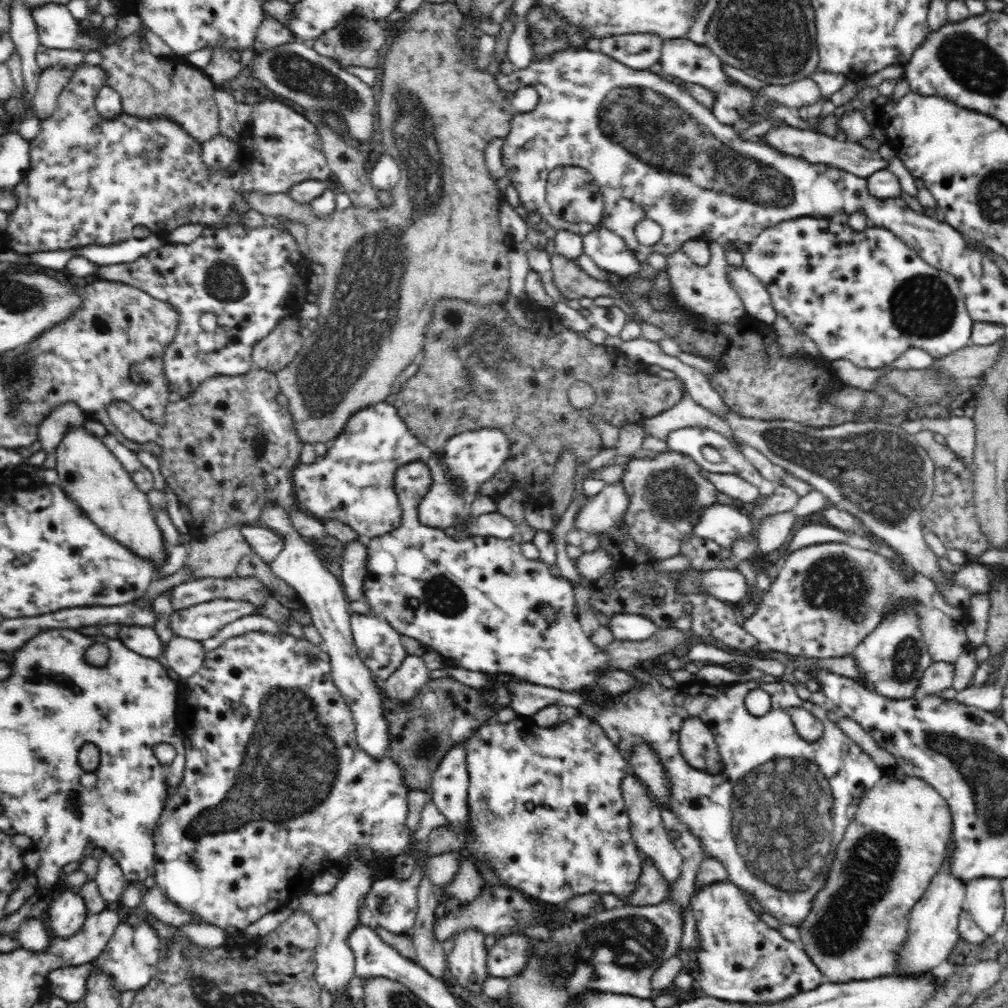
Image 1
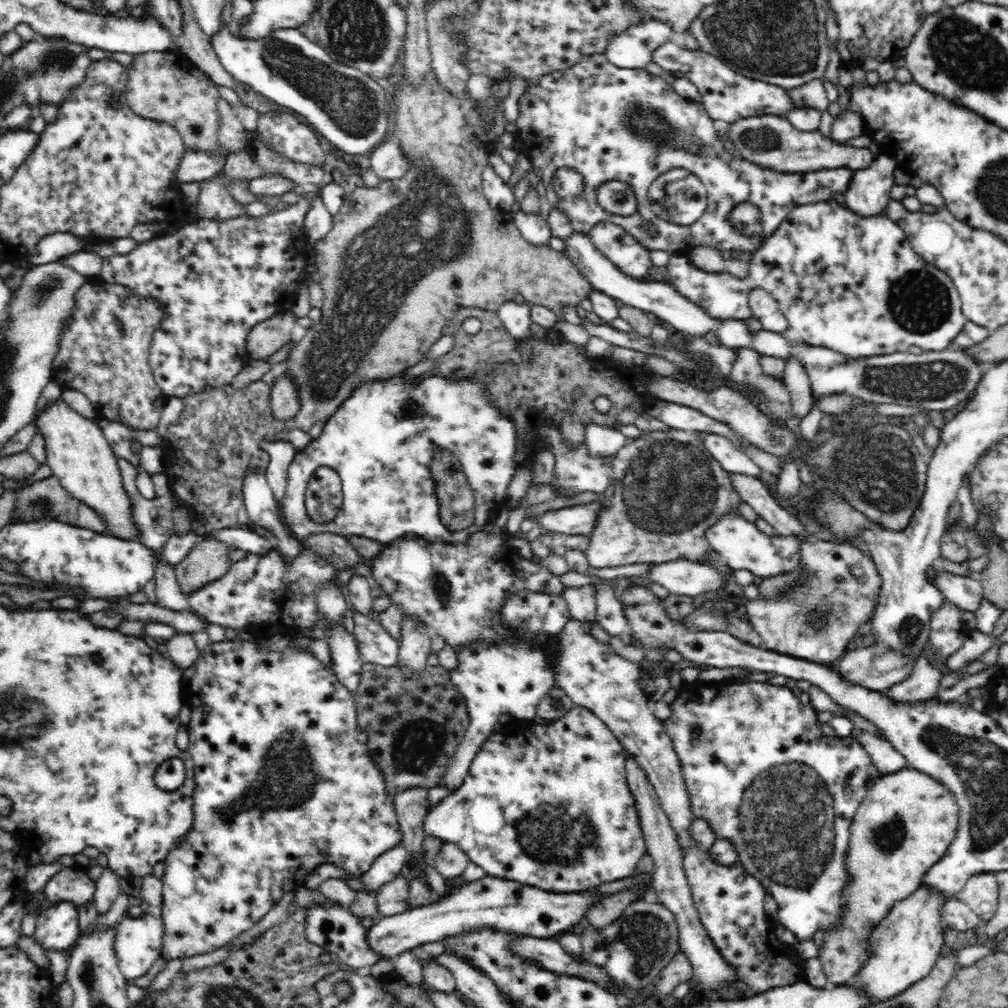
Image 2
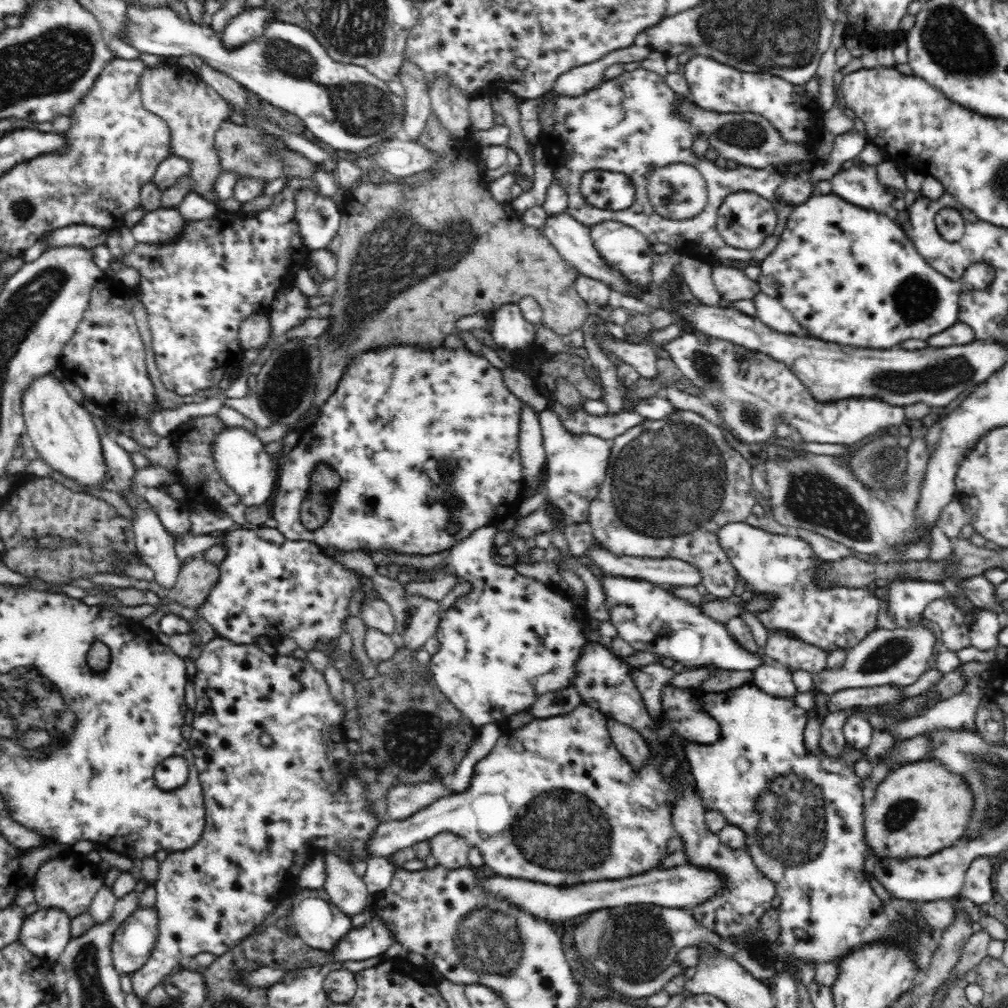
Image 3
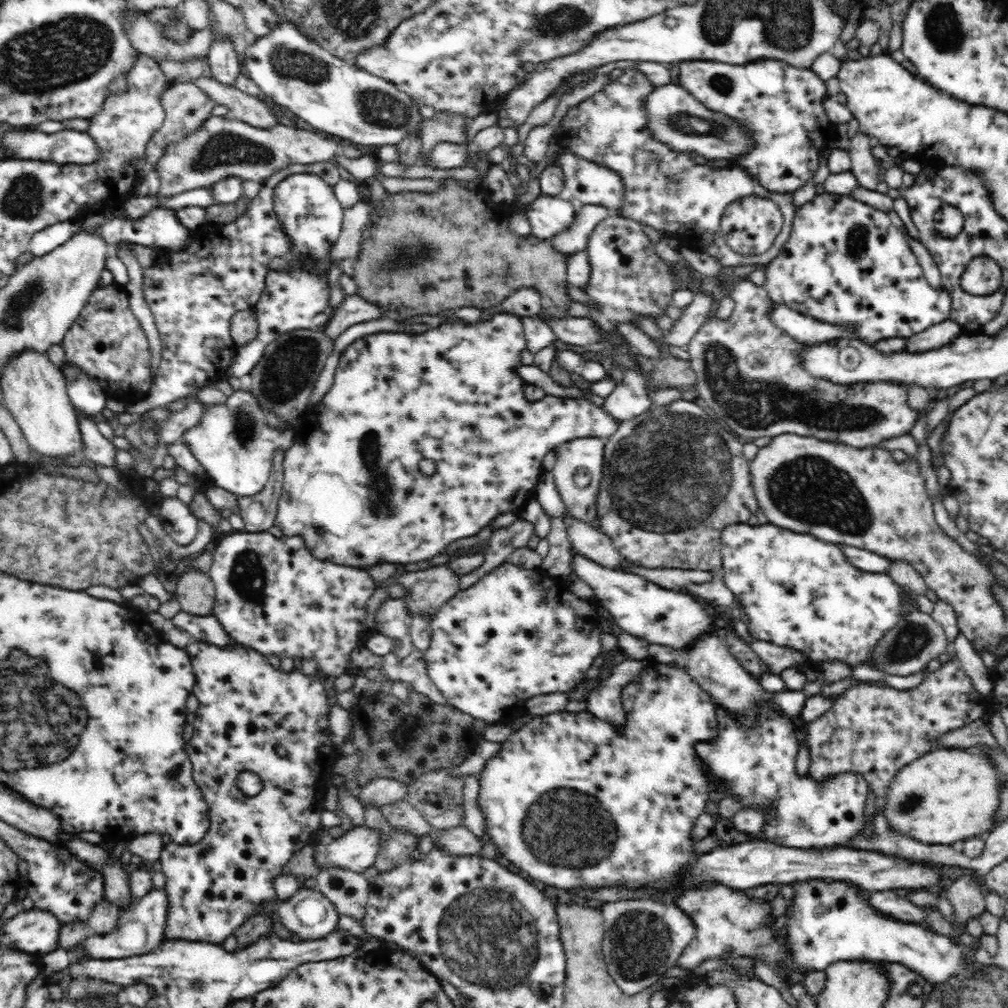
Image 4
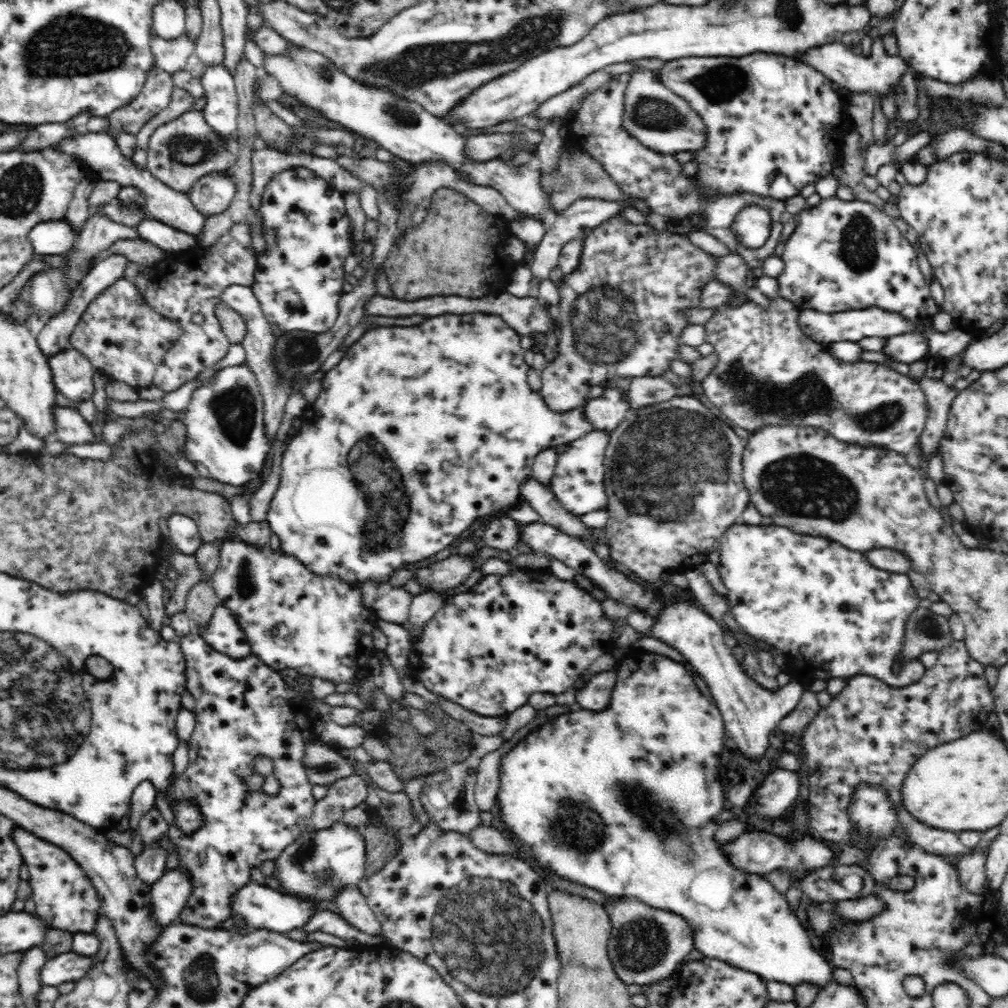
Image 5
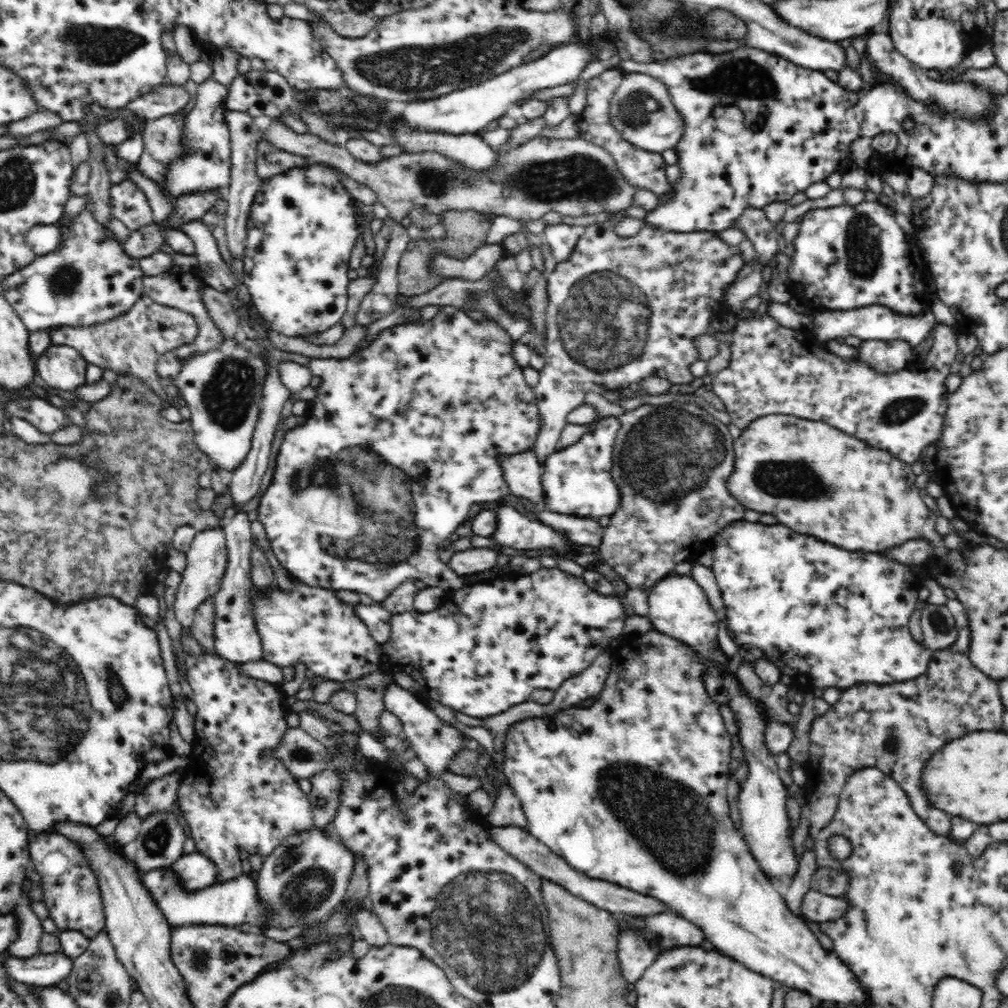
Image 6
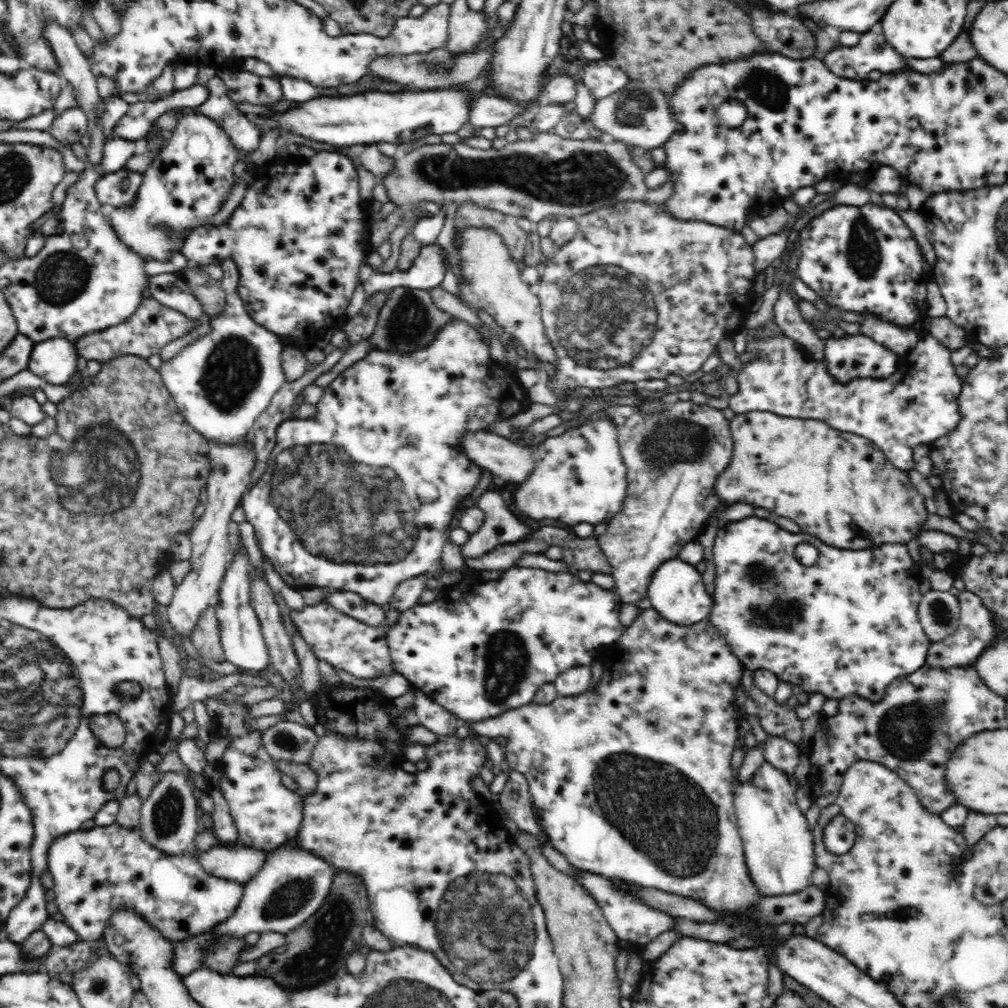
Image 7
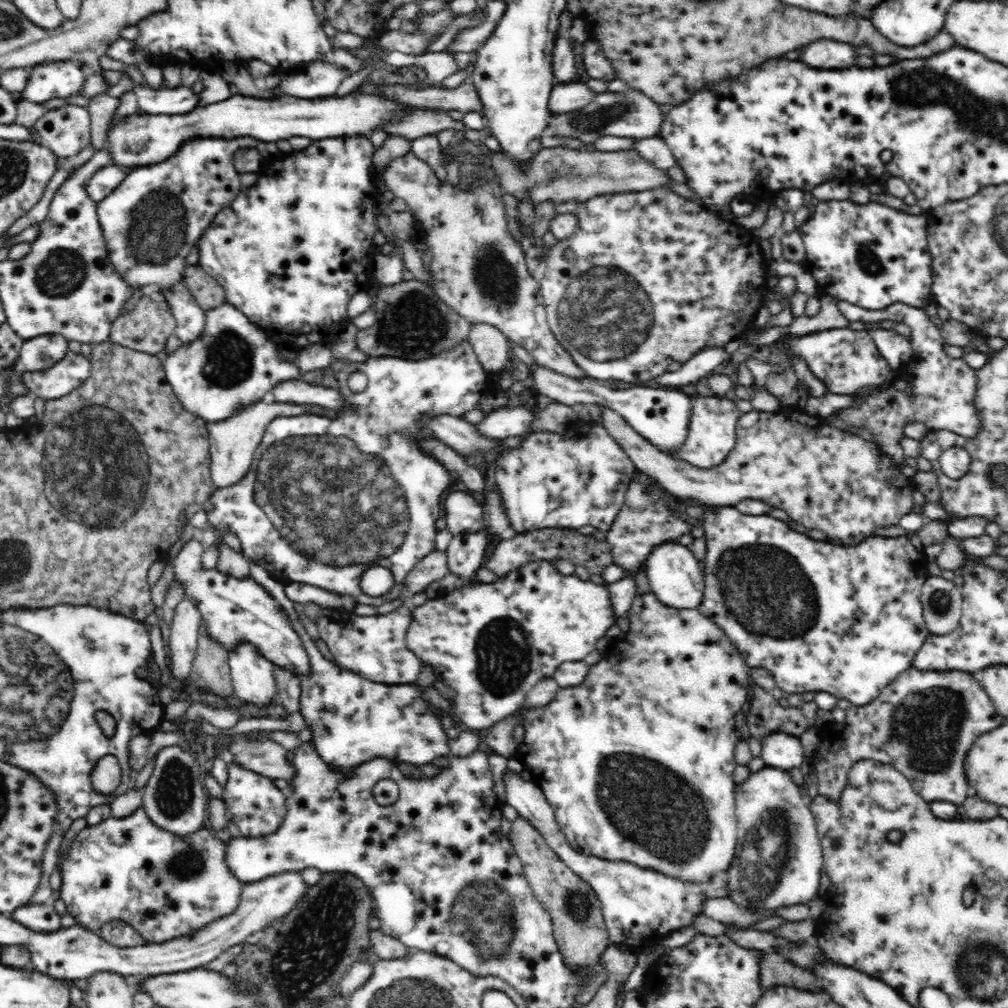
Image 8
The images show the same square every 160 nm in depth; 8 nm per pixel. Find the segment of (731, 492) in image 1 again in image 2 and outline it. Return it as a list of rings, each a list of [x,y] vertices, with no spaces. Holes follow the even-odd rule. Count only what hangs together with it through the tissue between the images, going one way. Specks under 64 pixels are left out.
[[[730,473],[733,489],[739,494],[742,501],[752,506],[760,518],[774,527],[776,534],[796,535],[803,541],[815,540],[808,534],[797,517],[791,515],[774,499],[770,489],[753,476]]]

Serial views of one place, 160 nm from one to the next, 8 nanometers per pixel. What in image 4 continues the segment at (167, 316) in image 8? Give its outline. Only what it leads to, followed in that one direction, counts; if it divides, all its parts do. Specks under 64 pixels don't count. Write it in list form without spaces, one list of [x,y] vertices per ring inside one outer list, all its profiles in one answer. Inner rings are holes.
[[[114,282],[107,287],[96,288],[77,322],[65,334],[62,345],[66,362],[75,364],[93,378],[108,398],[120,400],[132,407],[148,394],[153,382],[149,367],[149,342],[130,309],[125,285]]]

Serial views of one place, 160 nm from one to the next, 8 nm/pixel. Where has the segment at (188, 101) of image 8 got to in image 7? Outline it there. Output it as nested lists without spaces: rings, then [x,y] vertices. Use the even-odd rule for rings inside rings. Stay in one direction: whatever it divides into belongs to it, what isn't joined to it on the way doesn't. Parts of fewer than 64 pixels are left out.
[[[218,74],[207,82],[207,87],[206,102],[196,108],[176,108],[179,110],[178,118],[196,111],[219,123],[242,156],[246,156],[246,152],[258,150],[262,129],[245,112],[240,111],[234,102],[229,101],[224,81],[220,80]]]

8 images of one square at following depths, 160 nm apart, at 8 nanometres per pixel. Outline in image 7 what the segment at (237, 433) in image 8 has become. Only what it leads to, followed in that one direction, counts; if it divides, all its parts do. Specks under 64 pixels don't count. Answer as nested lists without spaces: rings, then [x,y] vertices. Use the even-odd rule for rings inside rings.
[[[247,436],[242,442],[236,444],[227,444],[227,442],[209,442],[210,446],[210,468],[207,474],[206,494],[207,503],[205,511],[200,518],[193,524],[191,533],[189,534],[192,548],[191,557],[189,558],[191,568],[188,574],[184,577],[180,585],[175,588],[170,604],[167,604],[168,620],[178,636],[191,634],[196,626],[197,620],[202,612],[212,606],[221,585],[223,576],[225,575],[228,563],[228,522],[231,521],[230,516],[235,511],[235,508],[242,498],[242,494],[247,492],[247,484],[251,481],[251,472],[256,464],[256,453],[254,453],[253,440]]]

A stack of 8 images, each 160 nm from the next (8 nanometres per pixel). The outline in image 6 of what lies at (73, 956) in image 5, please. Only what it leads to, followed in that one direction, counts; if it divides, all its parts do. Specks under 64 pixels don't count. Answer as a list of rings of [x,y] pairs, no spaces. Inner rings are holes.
[[[6,953],[6,972],[9,978],[31,986],[55,986],[72,972],[72,962],[64,953],[38,954],[32,958],[18,958]]]

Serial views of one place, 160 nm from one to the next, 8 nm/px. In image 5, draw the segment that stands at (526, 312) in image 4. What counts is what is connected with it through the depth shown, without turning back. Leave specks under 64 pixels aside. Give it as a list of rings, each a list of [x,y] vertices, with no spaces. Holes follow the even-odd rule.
[[[584,198],[576,200],[566,211],[560,212],[556,216],[556,222],[552,228],[547,230],[542,242],[538,244],[534,251],[534,258],[530,264],[532,271],[533,292],[537,292],[537,287],[542,280],[549,278],[549,272],[557,266],[558,259],[562,253],[562,248],[571,241],[582,239],[584,230],[592,230],[598,225],[603,224],[606,220],[610,220],[616,215],[619,215],[624,208],[631,207],[631,202],[628,198],[622,202],[608,202],[598,199]]]

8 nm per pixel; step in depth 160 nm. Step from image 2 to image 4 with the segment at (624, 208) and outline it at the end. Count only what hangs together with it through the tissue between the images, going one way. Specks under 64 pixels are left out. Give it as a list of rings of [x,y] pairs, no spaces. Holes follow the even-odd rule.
[[[571,154],[563,155],[560,165],[565,187],[582,205],[596,205],[618,210],[625,202],[622,177],[601,164]]]

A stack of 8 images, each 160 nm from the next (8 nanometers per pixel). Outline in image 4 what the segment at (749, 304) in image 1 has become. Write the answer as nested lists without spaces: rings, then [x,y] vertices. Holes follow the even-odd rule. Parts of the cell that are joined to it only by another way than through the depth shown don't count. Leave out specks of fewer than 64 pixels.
[[[774,303],[770,308],[770,321],[794,340],[806,345],[820,344],[834,339],[854,339],[857,332],[849,326],[822,323],[813,317],[806,317],[788,306]]]

